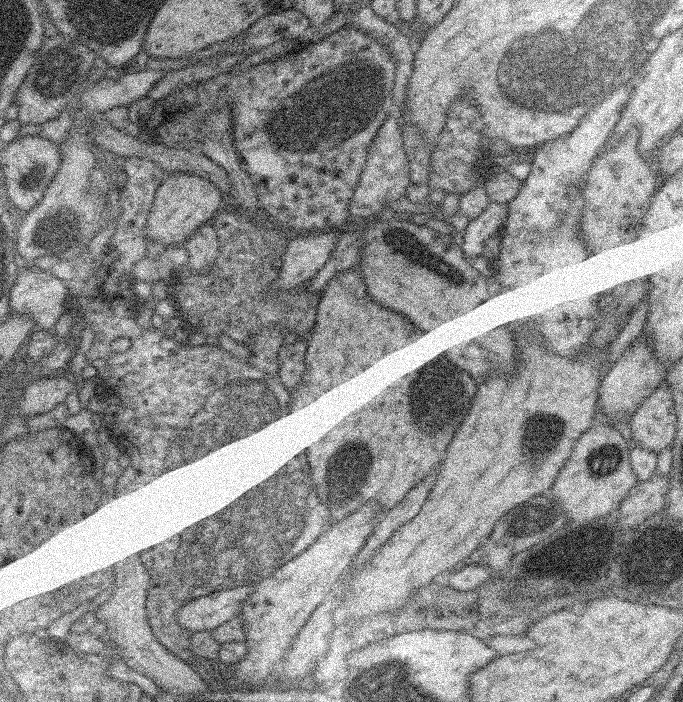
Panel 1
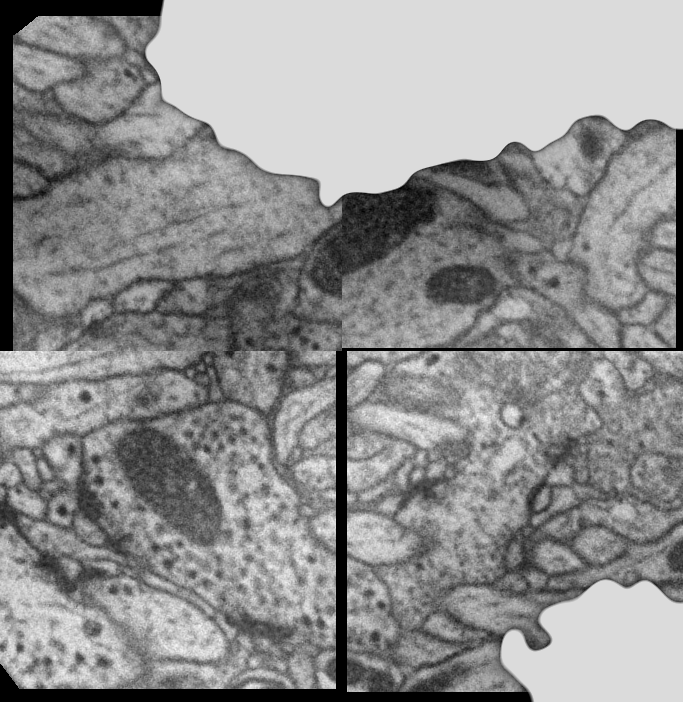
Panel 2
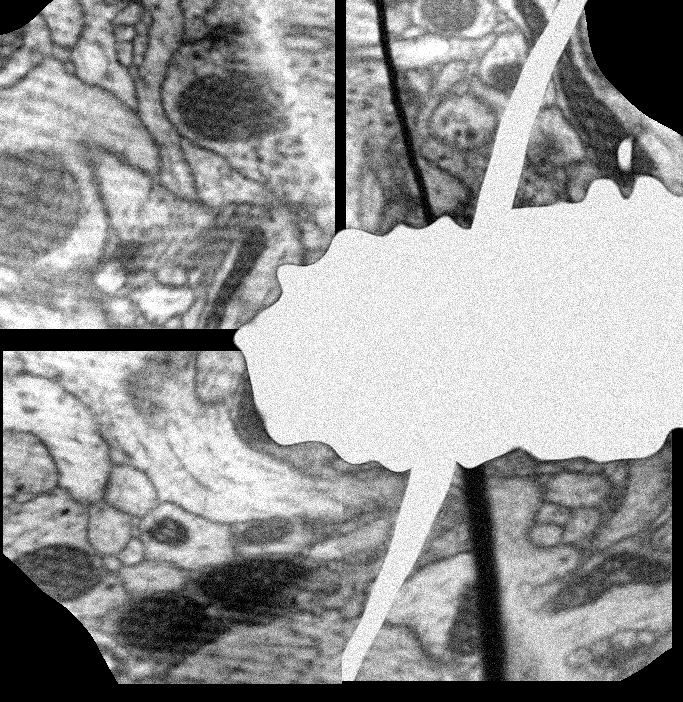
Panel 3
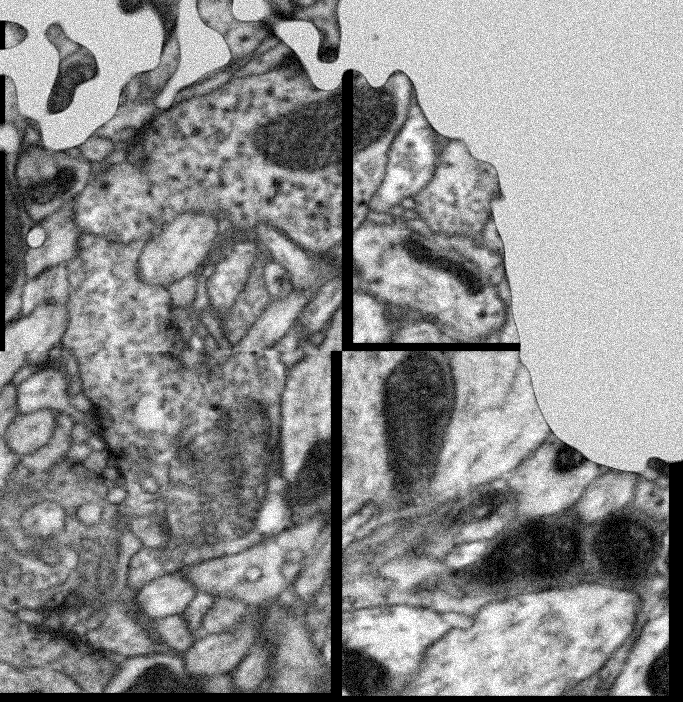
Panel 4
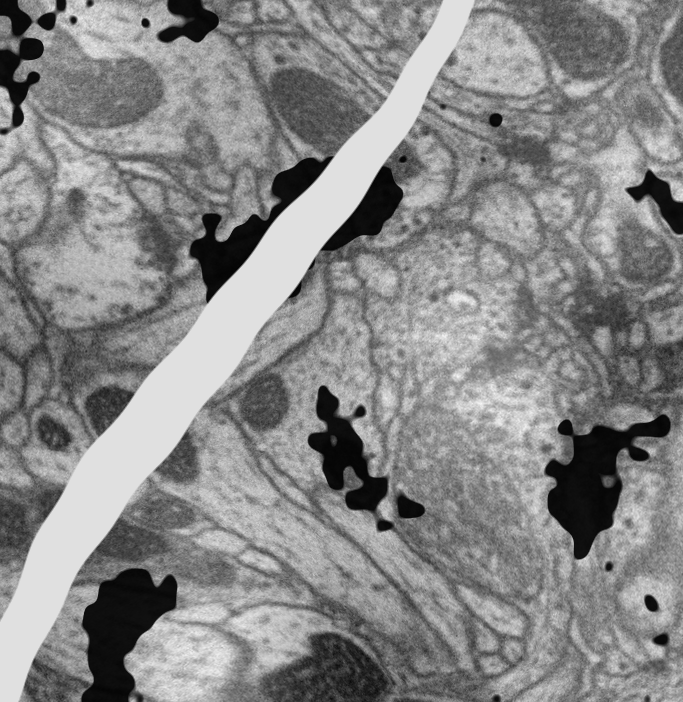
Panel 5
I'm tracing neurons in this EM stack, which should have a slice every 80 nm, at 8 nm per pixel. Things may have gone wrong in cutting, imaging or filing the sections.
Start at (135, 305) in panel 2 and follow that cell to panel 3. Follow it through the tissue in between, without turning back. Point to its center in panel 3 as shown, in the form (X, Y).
(158, 304)

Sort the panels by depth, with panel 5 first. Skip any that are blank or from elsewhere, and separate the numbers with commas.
5, 1, 3, 4, 2

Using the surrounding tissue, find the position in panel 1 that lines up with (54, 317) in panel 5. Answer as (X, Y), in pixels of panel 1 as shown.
(596, 357)

